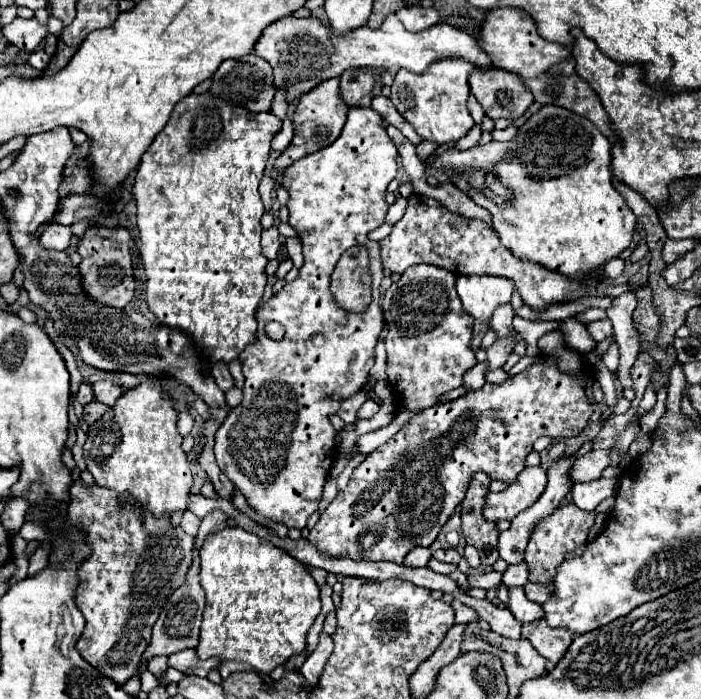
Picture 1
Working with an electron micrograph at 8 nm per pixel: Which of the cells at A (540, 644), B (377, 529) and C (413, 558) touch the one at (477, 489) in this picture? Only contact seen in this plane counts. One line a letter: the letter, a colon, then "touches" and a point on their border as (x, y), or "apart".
A: apart
B: touches (469, 482)
C: apart

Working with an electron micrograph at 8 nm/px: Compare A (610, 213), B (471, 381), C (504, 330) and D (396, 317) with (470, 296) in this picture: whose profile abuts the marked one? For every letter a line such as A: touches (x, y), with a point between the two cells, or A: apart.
A: apart
B: apart
C: touches (495, 310)
D: touches (461, 302)

